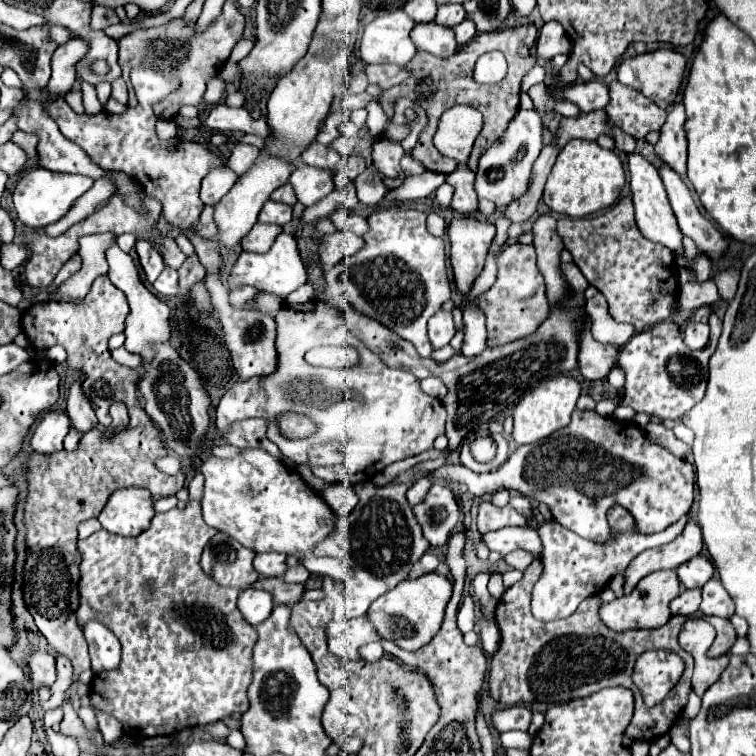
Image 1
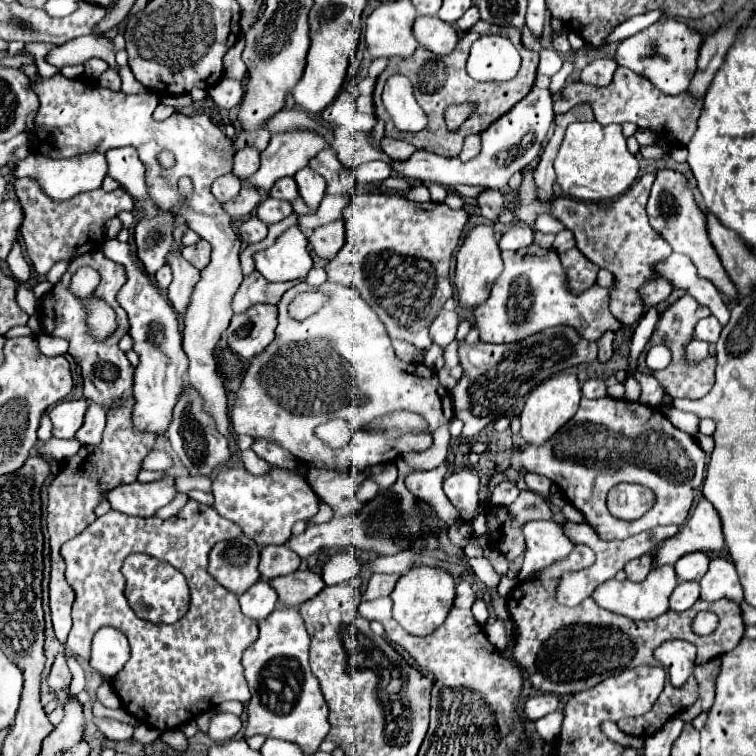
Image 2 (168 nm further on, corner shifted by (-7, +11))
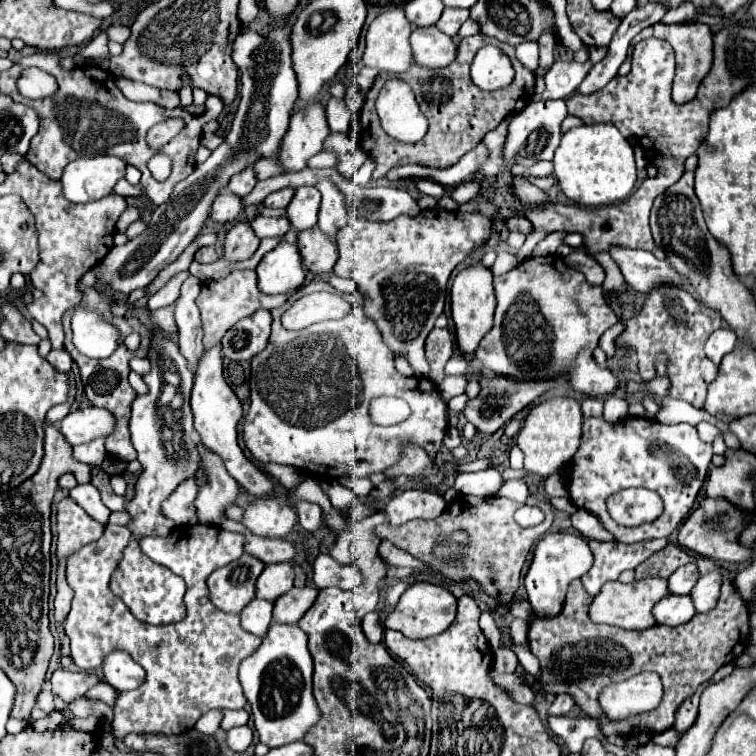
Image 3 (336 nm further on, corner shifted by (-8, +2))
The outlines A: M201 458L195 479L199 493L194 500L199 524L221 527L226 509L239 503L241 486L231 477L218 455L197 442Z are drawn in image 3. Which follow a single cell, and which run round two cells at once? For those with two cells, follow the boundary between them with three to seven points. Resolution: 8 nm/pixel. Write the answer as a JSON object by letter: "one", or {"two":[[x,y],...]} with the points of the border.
{"A":"one"}

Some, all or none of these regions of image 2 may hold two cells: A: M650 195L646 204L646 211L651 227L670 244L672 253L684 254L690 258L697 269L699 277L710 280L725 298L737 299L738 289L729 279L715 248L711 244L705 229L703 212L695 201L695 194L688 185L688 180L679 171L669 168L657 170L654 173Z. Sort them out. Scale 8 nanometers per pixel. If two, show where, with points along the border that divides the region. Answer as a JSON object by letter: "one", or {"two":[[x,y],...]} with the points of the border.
{"A":"one"}

